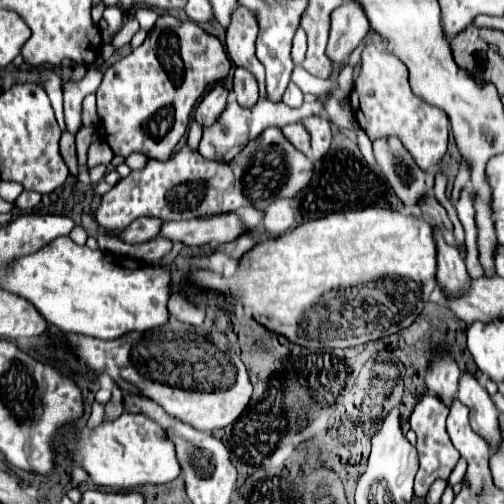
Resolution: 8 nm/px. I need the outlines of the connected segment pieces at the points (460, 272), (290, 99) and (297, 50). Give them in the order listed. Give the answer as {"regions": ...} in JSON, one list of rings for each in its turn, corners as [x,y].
{"regions":[[[[434,230],[434,240],[436,240],[436,278],[438,284],[448,292],[448,294],[462,294],[468,284],[470,276],[464,266],[464,258],[460,256],[458,248],[448,246],[444,242],[442,232]]],[[[288,84],[288,88],[286,88],[286,94],[284,94],[284,100],[282,100],[286,106],[290,106],[290,108],[298,108],[302,102],[304,102],[304,94],[300,92],[300,88],[296,86],[296,84]]],[[[298,28],[296,36],[294,36],[294,46],[292,46],[294,64],[302,64],[304,54],[306,54],[306,32],[302,28]]]]}

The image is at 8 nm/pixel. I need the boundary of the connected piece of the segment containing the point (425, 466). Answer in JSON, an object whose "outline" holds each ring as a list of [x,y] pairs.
{"outline":[[[428,392],[418,402],[418,406],[414,408],[414,412],[410,416],[410,426],[412,426],[412,430],[418,436],[416,448],[418,448],[418,456],[420,456],[420,470],[418,470],[414,481],[414,494],[418,498],[426,496],[430,484],[436,478],[444,478],[446,480],[450,476],[450,472],[454,470],[456,462],[460,460],[460,454],[452,446],[450,436],[446,432],[446,416],[448,416],[448,408],[446,408],[446,404],[442,404],[442,400],[438,400],[438,396],[434,396],[434,392]]]}

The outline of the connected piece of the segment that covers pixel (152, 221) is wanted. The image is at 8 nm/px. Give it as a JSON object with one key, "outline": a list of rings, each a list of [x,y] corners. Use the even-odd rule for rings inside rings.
{"outline":[[[138,218],[120,234],[120,240],[128,242],[128,244],[148,242],[148,240],[158,236],[160,226],[162,226],[160,218]]]}

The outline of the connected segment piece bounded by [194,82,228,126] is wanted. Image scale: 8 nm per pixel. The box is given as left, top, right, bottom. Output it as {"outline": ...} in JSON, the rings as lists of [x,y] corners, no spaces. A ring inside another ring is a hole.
{"outline":[[[222,82],[214,84],[212,90],[202,98],[202,102],[196,106],[196,120],[202,126],[210,126],[216,122],[216,118],[222,114],[222,110],[226,108],[226,98],[228,98],[228,90],[222,86]]]}

